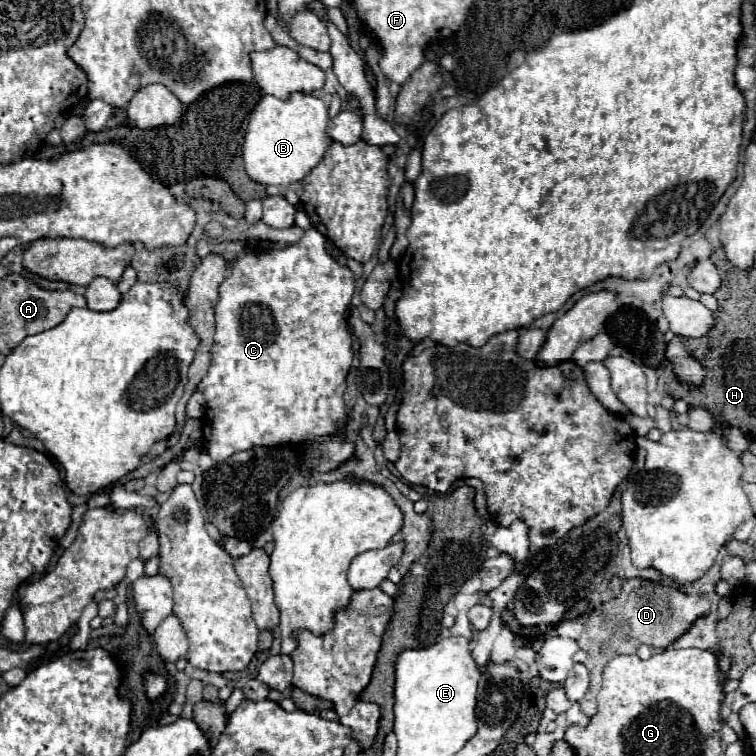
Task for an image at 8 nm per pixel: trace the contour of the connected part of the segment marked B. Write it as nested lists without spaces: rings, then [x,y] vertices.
[[[296,92],[288,100],[276,96],[262,96],[256,104],[242,144],[242,158],[246,174],[260,184],[288,186],[300,182],[322,160],[330,138],[326,134],[328,108],[314,94]]]

